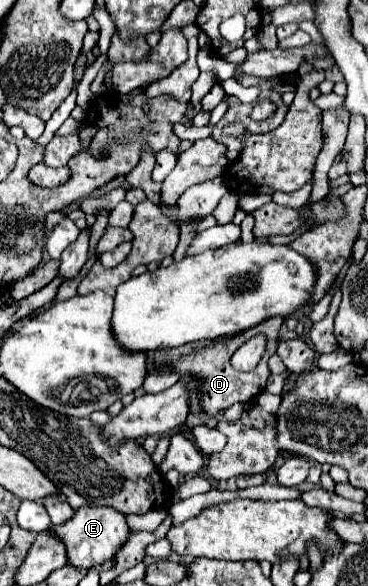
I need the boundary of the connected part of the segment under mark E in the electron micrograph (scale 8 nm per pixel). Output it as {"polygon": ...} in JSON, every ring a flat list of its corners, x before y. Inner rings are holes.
{"polygon":[[81,506,69,522,65,522,63,526,51,526,51,530,59,538,63,538,63,542,67,542,69,564,73,564,77,568,85,568,85,570,97,568,101,564,113,560,131,536,125,514,111,510,111,508,103,508,103,506]]}

